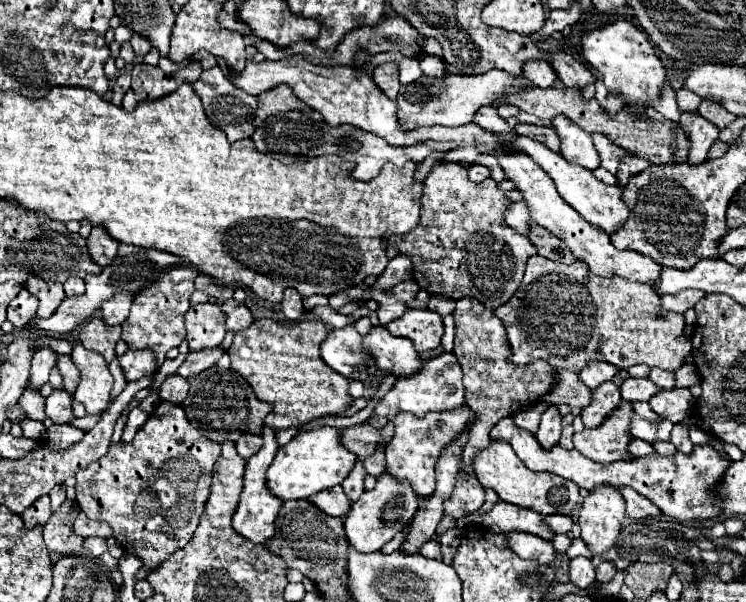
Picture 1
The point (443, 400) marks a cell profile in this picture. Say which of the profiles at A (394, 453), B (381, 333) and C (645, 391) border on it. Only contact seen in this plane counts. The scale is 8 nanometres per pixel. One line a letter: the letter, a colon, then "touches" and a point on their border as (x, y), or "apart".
A: touches (429, 412)
B: touches (414, 374)
C: apart

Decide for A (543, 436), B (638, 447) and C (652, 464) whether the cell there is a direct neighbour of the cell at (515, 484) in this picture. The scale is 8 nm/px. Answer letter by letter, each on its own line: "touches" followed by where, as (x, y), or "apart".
A: apart
B: apart
C: touches (534, 470)

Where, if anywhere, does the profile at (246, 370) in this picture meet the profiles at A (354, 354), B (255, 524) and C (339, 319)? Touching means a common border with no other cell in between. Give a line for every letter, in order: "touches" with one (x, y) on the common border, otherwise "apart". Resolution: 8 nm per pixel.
A: touches (329, 365)
B: touches (270, 427)
C: touches (316, 319)

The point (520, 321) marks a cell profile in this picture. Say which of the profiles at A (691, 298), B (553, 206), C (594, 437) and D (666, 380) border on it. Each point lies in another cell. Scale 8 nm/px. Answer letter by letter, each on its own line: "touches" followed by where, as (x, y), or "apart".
A: touches (668, 310)
B: touches (612, 276)
C: apart
D: touches (663, 369)

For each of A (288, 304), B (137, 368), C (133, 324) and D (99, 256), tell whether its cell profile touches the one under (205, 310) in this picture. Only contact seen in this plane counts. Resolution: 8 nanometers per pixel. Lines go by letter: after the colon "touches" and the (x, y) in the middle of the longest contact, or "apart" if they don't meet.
A: apart
B: apart
C: touches (184, 322)
D: apart

